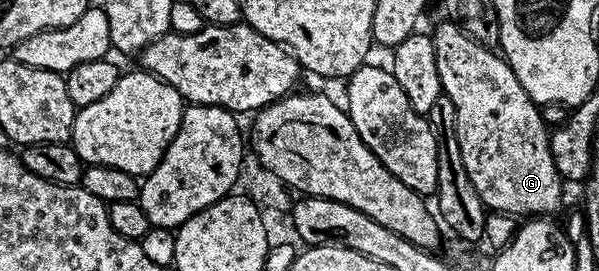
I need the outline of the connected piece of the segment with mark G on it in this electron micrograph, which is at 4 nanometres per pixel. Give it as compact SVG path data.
M451 24L438 26L436 33L434 32L434 36L432 37L432 42L436 47L436 54L438 55L438 73L442 79L442 87L444 88L443 96L448 97L450 103L454 103L454 107L456 108L458 147L462 147L462 163L466 163L466 175L470 175L470 183L474 183L474 191L478 191L482 203L489 210L501 209L504 213L528 213L524 215L552 215L548 213L558 212L560 209L560 200L564 197L564 189L562 187L564 185L562 184L558 167L555 166L554 155L551 154L551 143L549 141L550 129L544 122L541 106L535 105L530 99L530 95L526 95L522 83L518 83L514 71L499 52L493 51L487 45L480 45L473 37L465 33L459 24Z

